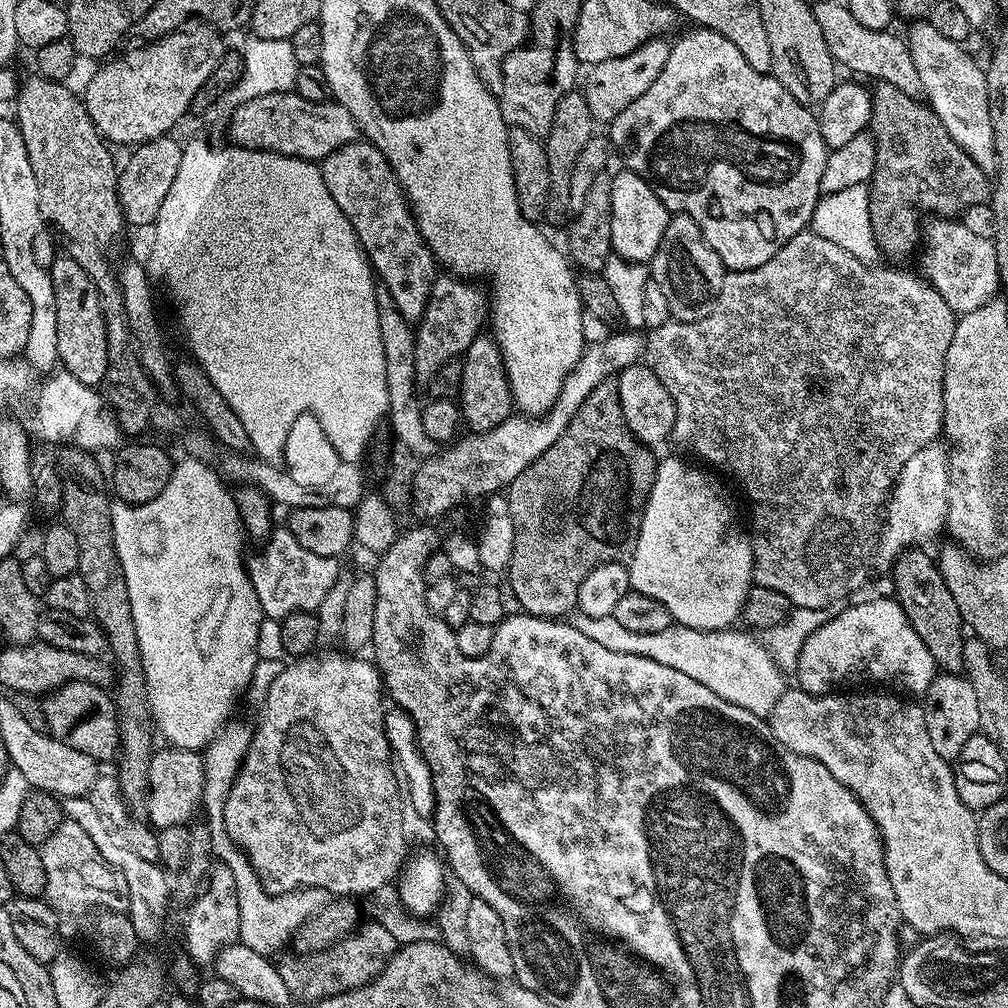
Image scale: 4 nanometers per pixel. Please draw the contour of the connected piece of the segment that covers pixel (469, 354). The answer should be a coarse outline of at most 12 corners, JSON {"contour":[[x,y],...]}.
{"contour":[[491,335],[462,357],[460,415],[473,433],[513,415],[500,347]]}

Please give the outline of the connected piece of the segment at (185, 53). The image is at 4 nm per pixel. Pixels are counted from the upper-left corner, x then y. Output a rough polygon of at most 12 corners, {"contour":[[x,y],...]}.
{"contour":[[188,26],[99,65],[82,91],[109,145],[169,135],[226,49]]}

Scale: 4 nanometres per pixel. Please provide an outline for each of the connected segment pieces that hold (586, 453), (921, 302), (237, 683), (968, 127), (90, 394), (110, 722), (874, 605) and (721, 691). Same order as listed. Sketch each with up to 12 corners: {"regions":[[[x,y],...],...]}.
{"regions":[[[609,378],[506,495],[506,577],[565,617],[638,538],[658,460]],[[805,230],[643,351],[750,512],[872,512],[957,313]],[[201,460],[115,509],[155,731],[200,752],[266,617]],[[927,19],[906,32],[923,99],[996,170],[985,69]],[[56,370],[37,386],[27,431],[85,453],[121,447],[93,385]],[[72,680],[45,695],[44,722],[58,742],[115,761],[116,701]],[[894,598],[849,603],[802,646],[795,683],[923,694],[936,660]],[[613,616],[576,627],[618,654],[654,658],[771,717],[786,674],[748,630],[673,622],[639,632]]]}

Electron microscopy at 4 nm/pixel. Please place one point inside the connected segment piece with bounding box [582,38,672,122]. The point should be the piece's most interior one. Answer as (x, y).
(610, 86)

